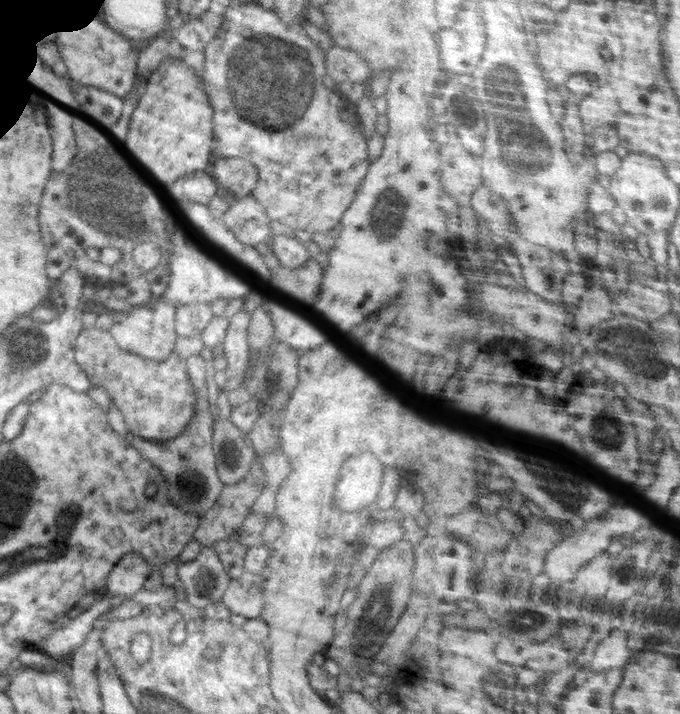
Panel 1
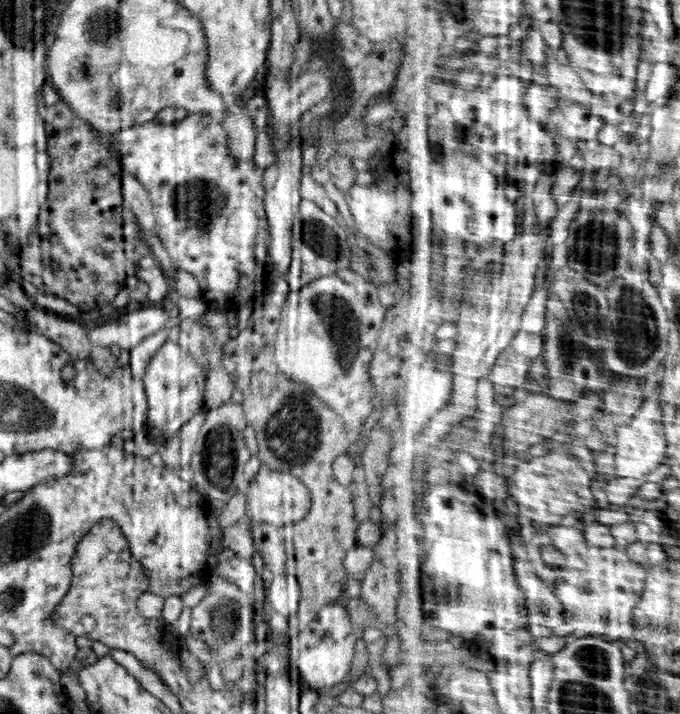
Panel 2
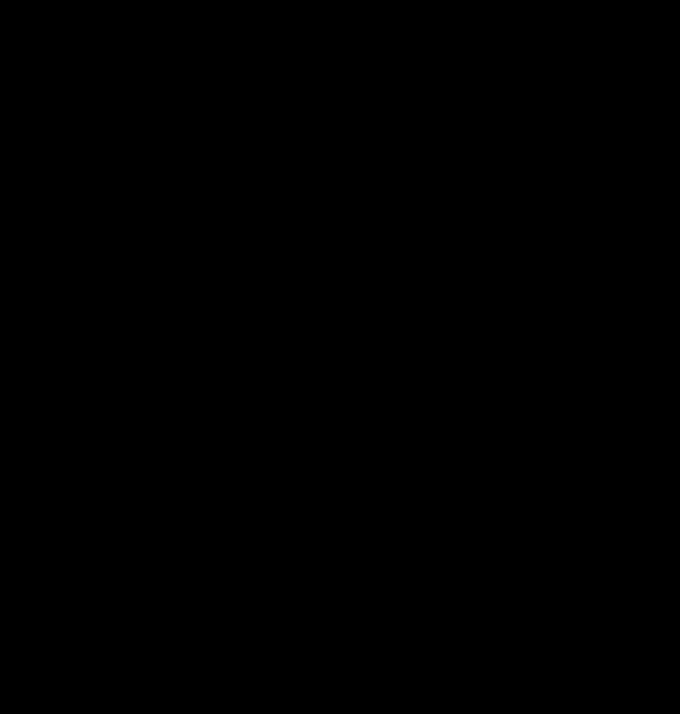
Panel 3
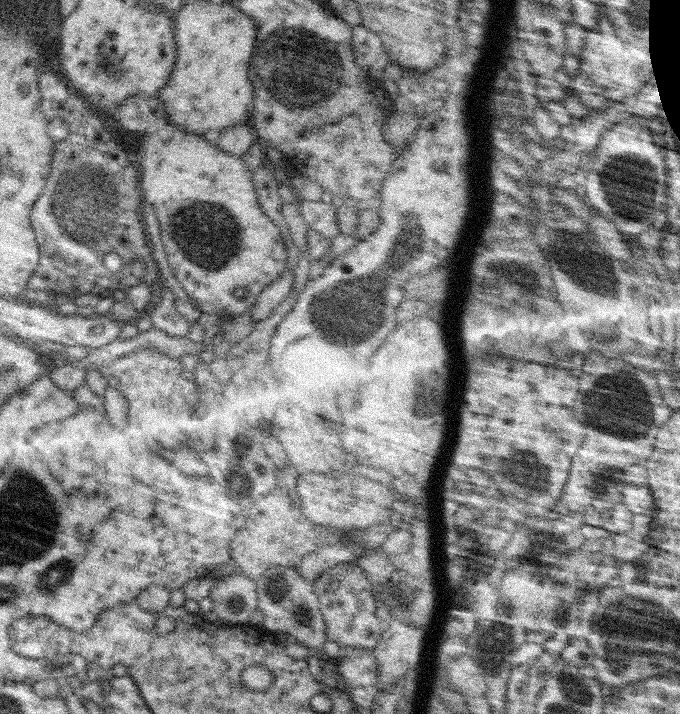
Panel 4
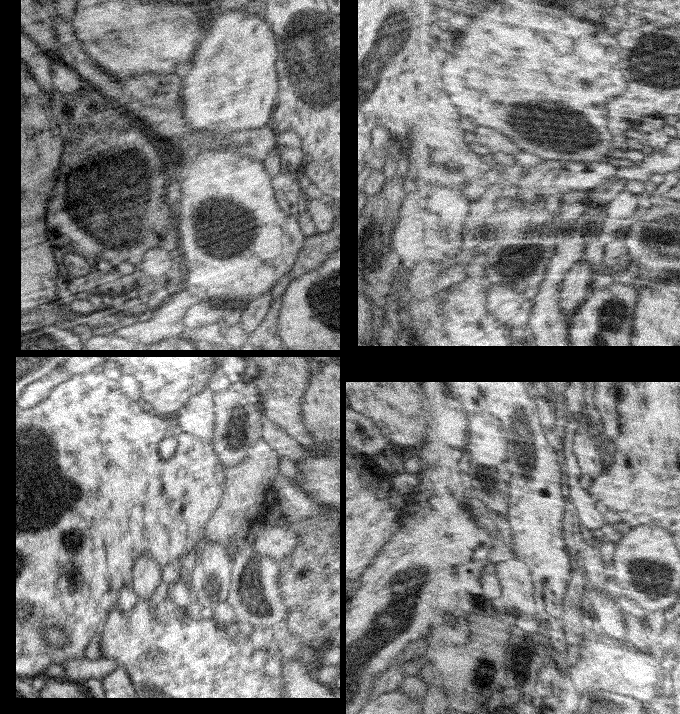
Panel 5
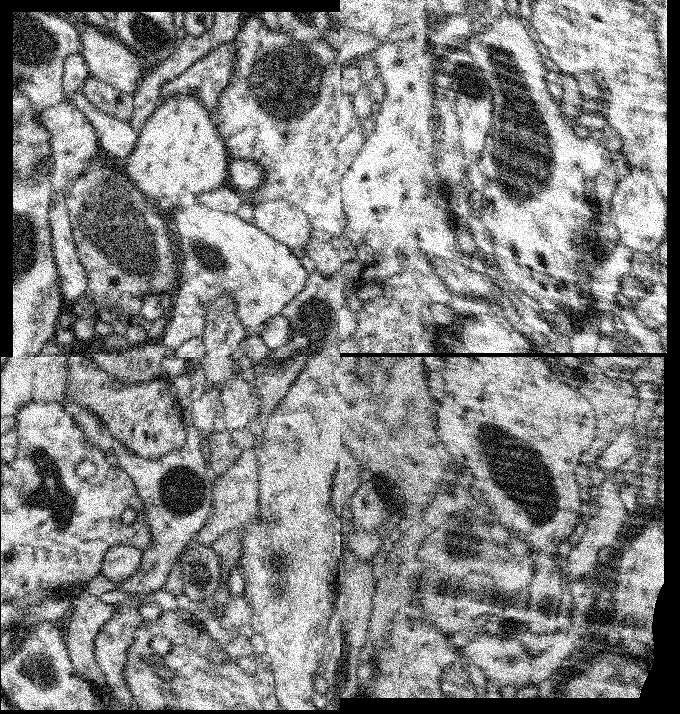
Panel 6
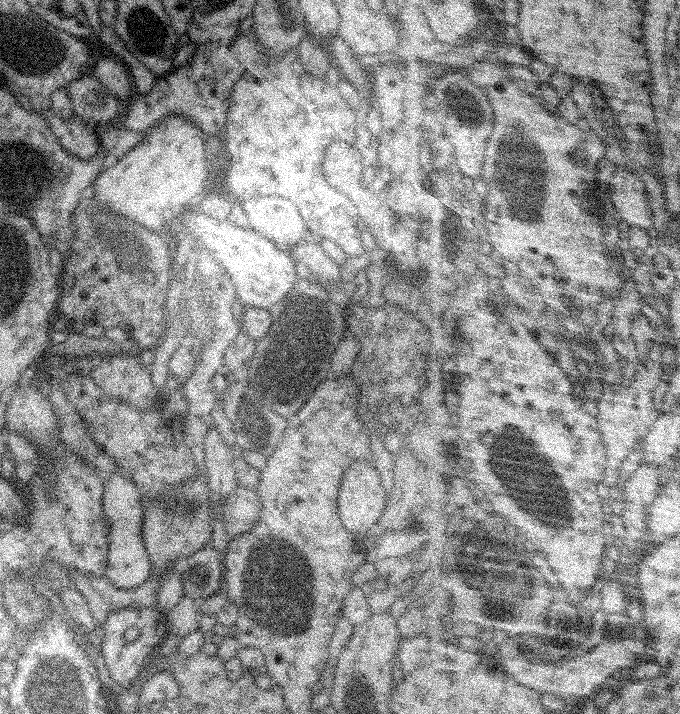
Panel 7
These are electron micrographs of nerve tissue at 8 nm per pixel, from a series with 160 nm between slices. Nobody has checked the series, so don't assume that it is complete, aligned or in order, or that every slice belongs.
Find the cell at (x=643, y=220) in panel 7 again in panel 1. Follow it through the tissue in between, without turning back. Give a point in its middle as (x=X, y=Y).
(x=654, y=201)

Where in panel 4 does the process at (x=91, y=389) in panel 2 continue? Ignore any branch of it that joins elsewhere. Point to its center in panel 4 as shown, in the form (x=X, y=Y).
(x=42, y=402)

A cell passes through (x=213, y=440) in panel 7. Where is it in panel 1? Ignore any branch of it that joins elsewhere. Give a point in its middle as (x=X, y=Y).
(x=236, y=349)

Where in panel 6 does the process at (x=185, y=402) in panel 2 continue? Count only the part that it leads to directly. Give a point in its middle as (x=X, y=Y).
(x=145, y=417)

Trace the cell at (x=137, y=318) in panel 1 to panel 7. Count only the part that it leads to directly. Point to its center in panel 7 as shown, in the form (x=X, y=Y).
(x=125, y=379)

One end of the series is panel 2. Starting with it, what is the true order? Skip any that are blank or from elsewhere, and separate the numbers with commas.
2, 4, 5, 1, 6, 7

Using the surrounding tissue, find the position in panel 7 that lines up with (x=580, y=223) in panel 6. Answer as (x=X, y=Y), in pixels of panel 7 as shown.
(x=576, y=202)

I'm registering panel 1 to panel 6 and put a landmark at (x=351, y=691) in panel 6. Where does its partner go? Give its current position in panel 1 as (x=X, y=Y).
(x=375, y=690)

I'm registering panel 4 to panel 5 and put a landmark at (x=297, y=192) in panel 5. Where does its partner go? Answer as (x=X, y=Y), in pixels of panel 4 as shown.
(x=284, y=203)

